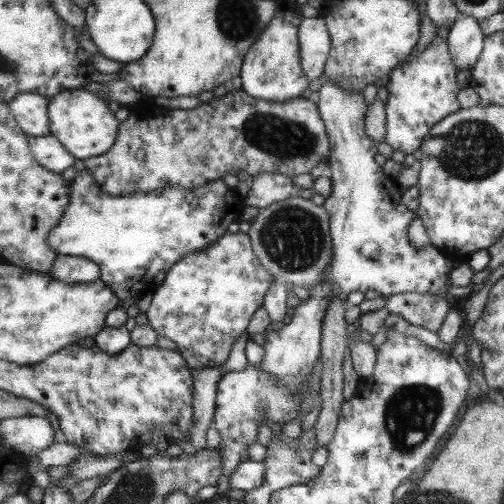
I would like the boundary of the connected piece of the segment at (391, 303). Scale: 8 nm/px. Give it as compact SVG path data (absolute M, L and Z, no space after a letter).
M417 292L390 295L385 301L389 314L397 314L415 326L436 332L439 330L450 306L445 296L417 294Z

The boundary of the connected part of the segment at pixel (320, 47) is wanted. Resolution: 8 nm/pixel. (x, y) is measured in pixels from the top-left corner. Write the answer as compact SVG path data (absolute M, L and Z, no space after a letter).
M301 17L299 22L299 50L303 72L307 80L318 78L324 69L330 38L321 17Z

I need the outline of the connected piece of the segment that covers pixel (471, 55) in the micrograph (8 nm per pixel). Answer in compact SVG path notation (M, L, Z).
M457 14L447 34L447 48L458 70L475 64L483 48L484 35L479 23L470 16Z

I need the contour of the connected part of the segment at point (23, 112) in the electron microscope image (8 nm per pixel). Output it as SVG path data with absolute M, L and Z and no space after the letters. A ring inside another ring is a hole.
M27 92L17 95L9 103L9 108L11 108L19 126L29 137L49 136L52 134L49 103L50 99L46 96Z

